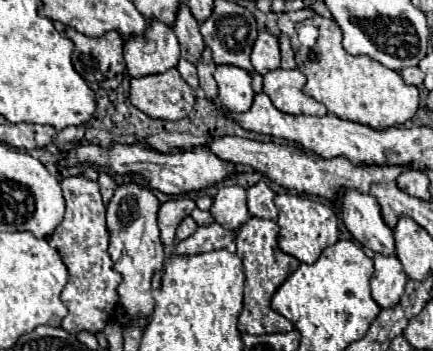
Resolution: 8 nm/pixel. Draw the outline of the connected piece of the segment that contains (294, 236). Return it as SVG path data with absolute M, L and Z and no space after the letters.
M279 194L279 196L275 196L275 206L279 210L277 224L281 226L279 248L283 252L295 256L299 262L313 264L327 246L331 246L339 240L339 220L333 212L333 208L327 206L325 202L317 202L307 196Z

